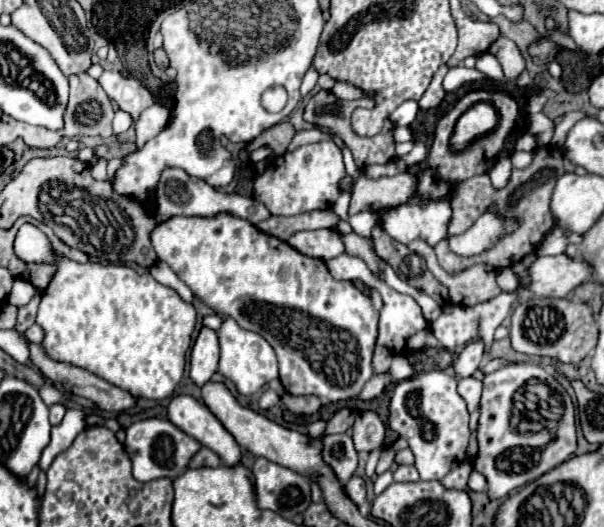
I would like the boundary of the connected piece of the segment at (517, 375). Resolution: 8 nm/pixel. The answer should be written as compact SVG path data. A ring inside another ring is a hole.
M513 364L505 366L493 374L487 374L483 378L483 394L479 404L479 428L477 428L477 442L479 442L479 454L475 458L475 470L479 470L487 478L487 496L491 500L507 498L513 490L537 480L545 472L553 470L561 462L565 462L571 454L577 450L577 430L575 430L575 408L565 392L565 388L539 364ZM529 378L537 378L551 388L555 388L565 406L565 414L559 420L559 426L555 430L541 430L537 434L525 432L519 434L517 428L509 424L511 420L511 400L519 386L523 386Z

